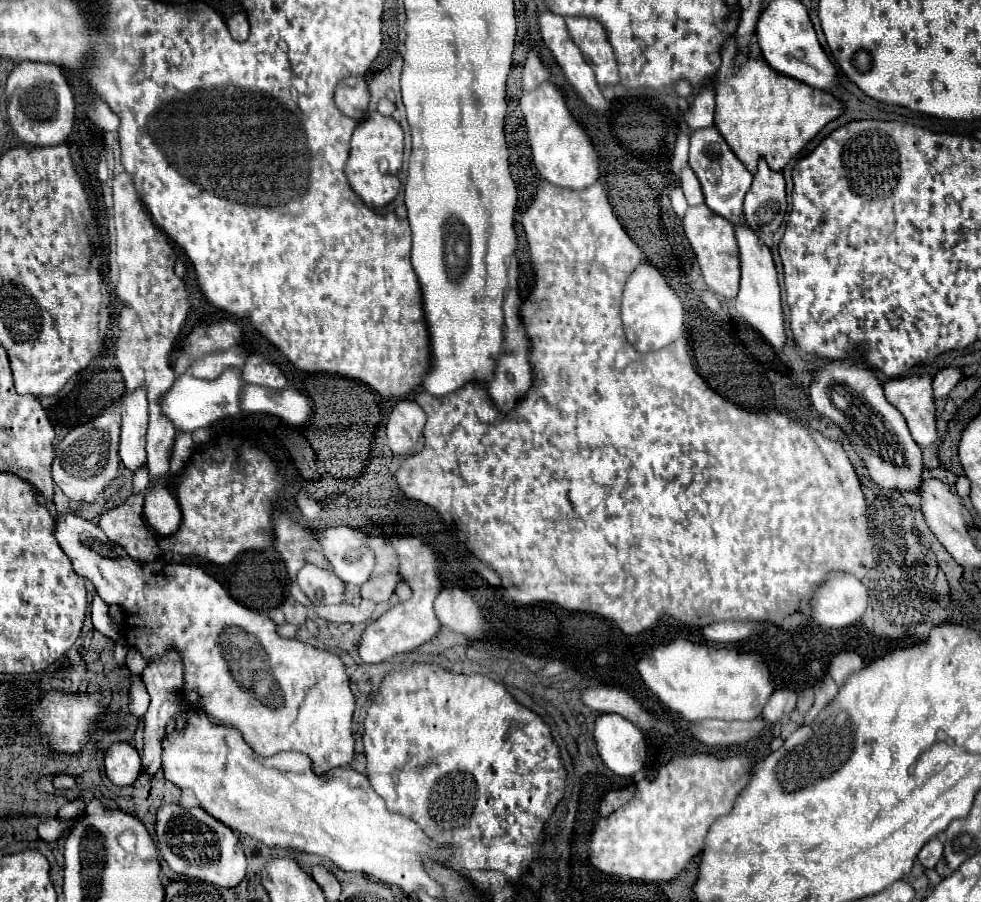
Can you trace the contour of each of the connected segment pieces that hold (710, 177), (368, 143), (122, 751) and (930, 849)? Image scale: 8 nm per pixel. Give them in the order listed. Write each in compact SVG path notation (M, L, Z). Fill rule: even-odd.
M706 127L700 131L692 133L690 139L690 167L694 169L704 197L706 197L706 205L722 215L724 219L728 219L732 225L742 225L744 217L742 217L742 201L744 195L748 193L750 185L752 185L752 175L748 169L742 167L740 159L732 153L732 149L728 147L728 143L724 141L724 137L718 133L716 127Z
M372 113L364 121L358 123L352 145L350 145L350 157L346 163L346 177L352 187L352 191L372 209L384 207L398 195L400 189L400 177L398 171L402 167L402 149L404 149L404 131L402 127L382 113Z
M112 743L104 757L104 773L118 787L130 787L140 775L140 755L128 743Z
M934 837L934 839L930 839L930 841L922 847L922 851L918 853L918 861L920 861L922 867L932 869L932 867L936 867L936 863L938 863L940 859L942 859L942 843Z

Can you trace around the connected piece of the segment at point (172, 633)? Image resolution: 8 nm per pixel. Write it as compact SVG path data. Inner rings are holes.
M58 515L54 535L58 545L72 561L74 571L78 571L80 577L92 581L102 601L108 605L120 605L124 609L126 639L130 645L142 651L148 663L172 647L182 653L186 669L182 691L192 707L200 707L218 723L236 727L244 735L246 743L264 757L276 755L280 751L300 751L312 759L312 769L316 773L352 763L356 755L352 731L354 695L350 691L344 665L334 653L316 649L298 639L278 637L276 625L268 619L266 613L242 607L216 579L212 579L200 567L172 565L164 559L154 563L134 561L120 545L112 543L96 523L82 519L80 515Z

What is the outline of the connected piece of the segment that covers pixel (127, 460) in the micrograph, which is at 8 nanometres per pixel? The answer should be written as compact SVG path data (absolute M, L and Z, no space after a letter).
M138 389L120 401L122 411L122 435L120 435L120 459L122 465L136 473L146 467L146 427L148 427L148 401L146 391Z

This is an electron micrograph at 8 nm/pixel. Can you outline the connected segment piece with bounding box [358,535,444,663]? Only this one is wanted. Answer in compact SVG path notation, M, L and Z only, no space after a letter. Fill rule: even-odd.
M394 535L390 538L390 542L393 543L396 555L400 559L398 573L404 577L404 581L408 581L408 585L412 589L412 597L408 601L398 603L396 607L388 609L378 621L368 625L366 631L360 635L358 655L364 663L384 663L384 661L392 659L394 655L410 653L416 647L420 647L422 643L430 641L438 633L438 627L440 627L438 617L432 611L432 603L444 587L440 578L440 557L419 537Z

